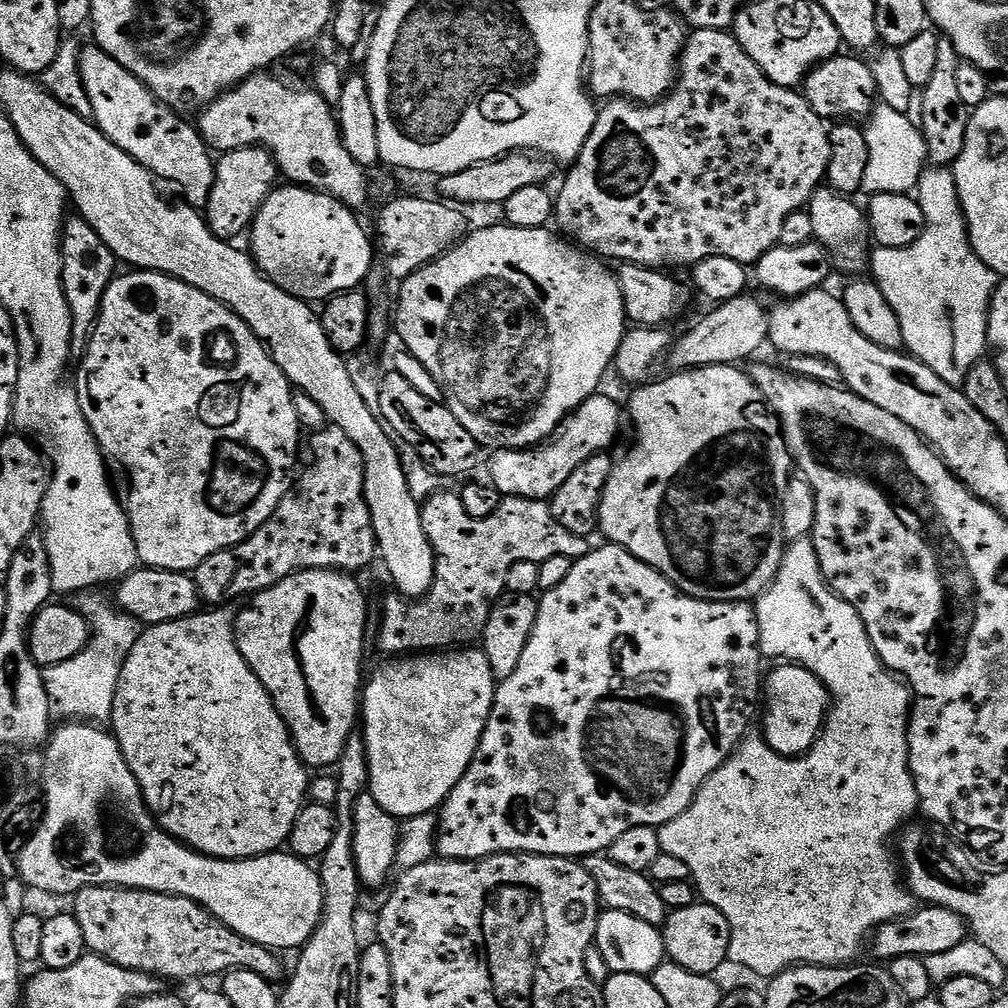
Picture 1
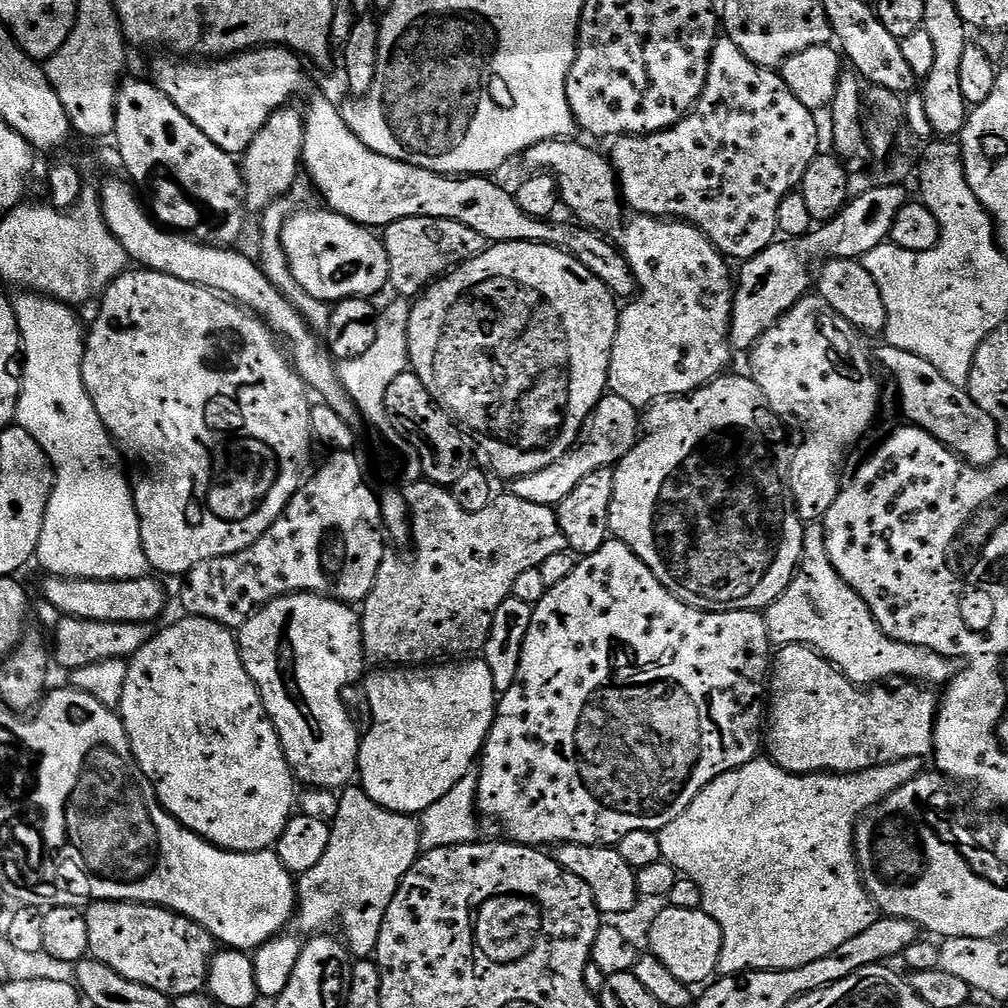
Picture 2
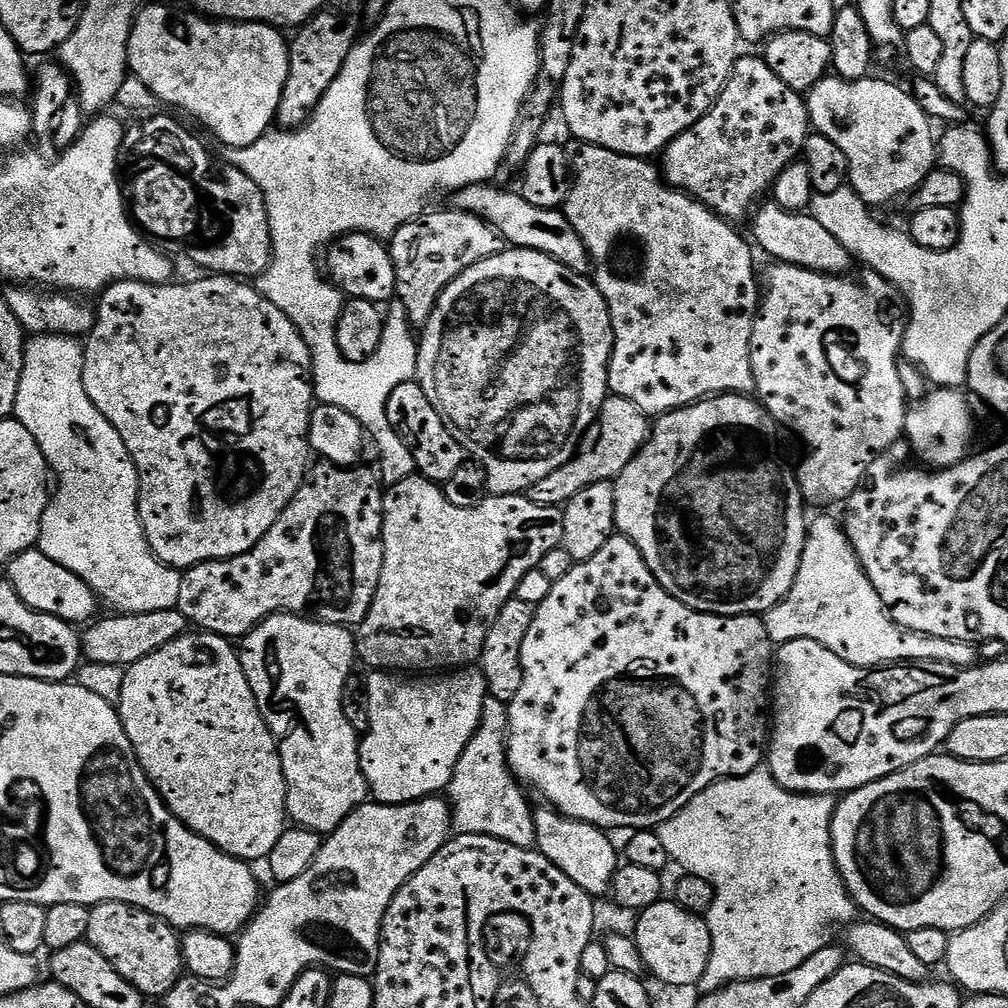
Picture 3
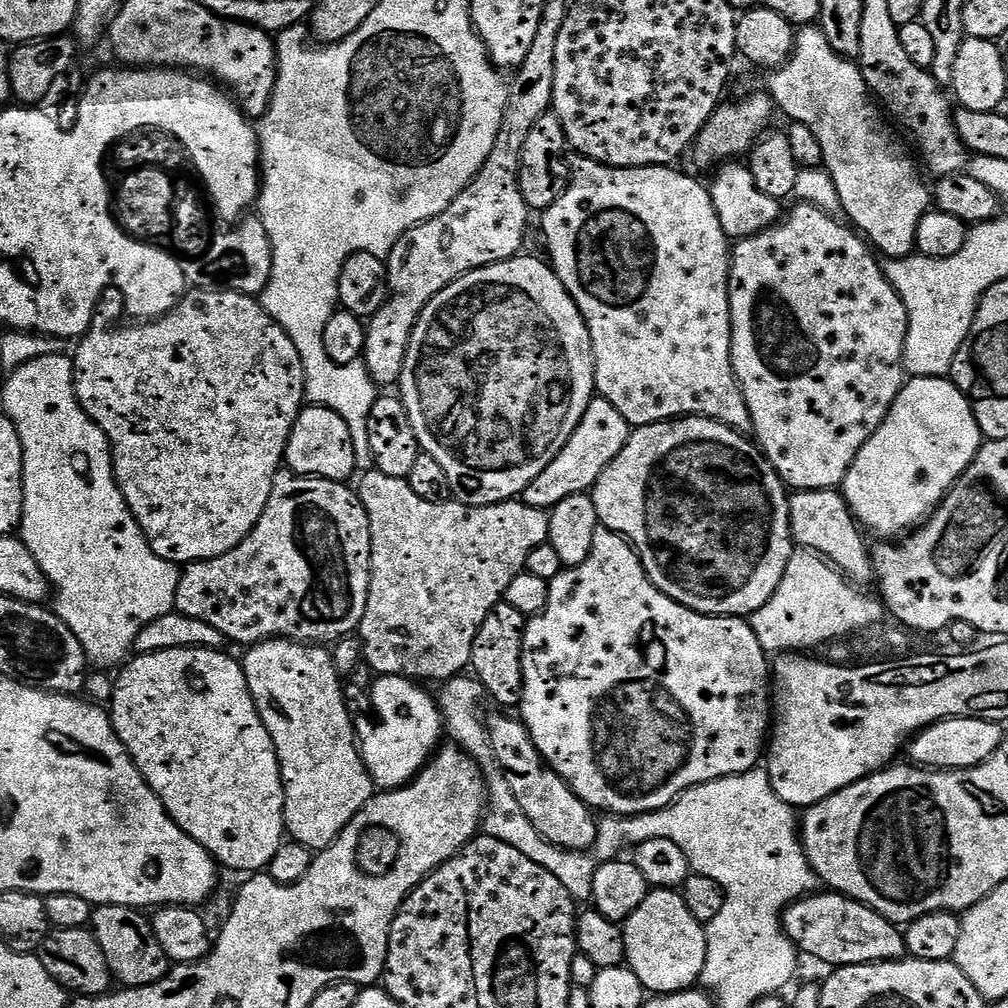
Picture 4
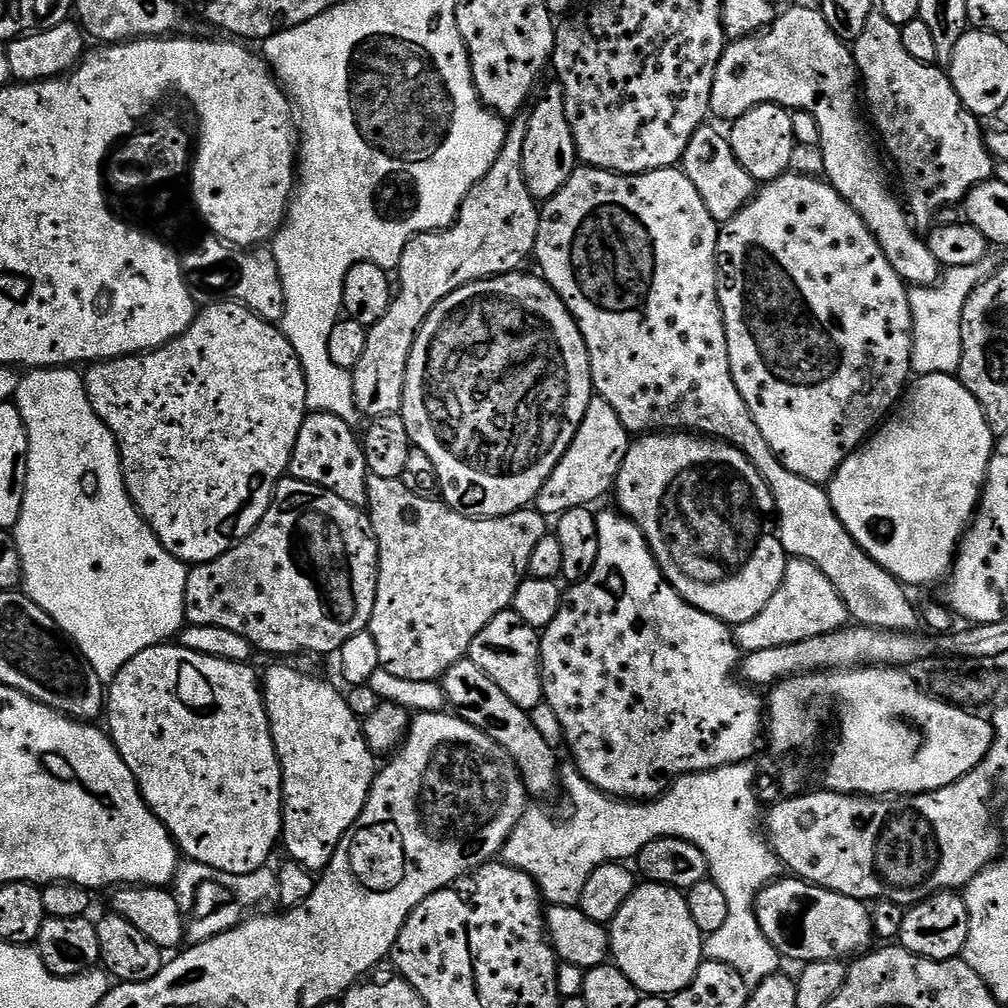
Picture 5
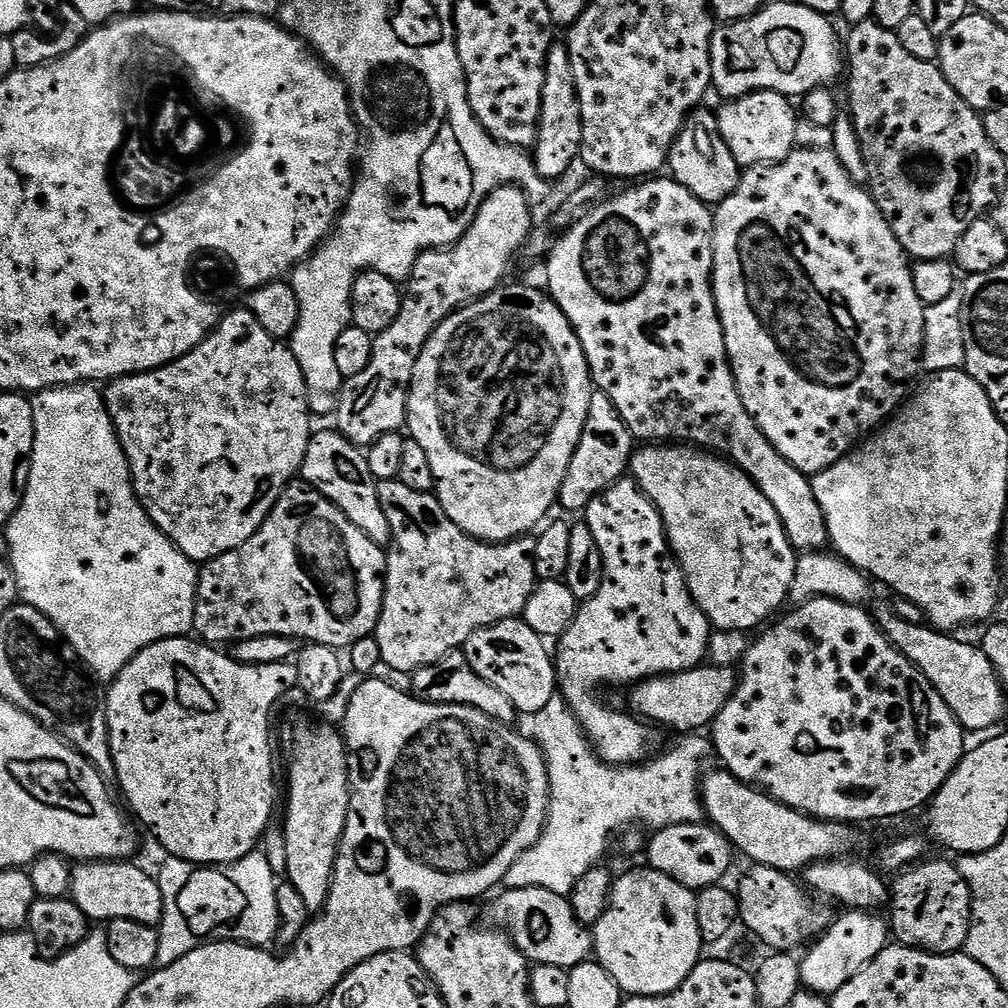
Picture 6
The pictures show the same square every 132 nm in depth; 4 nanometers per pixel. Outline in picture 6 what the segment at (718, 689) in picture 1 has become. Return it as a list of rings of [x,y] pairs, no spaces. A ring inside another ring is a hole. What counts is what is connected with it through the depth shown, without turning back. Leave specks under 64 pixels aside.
[[[621,478],[617,480],[616,483],[610,485],[602,494],[595,496],[595,498],[589,502],[586,509],[586,522],[590,526],[590,534],[594,534],[594,542],[598,542],[598,550],[602,554],[604,581],[602,582],[602,586],[598,586],[598,594],[594,594],[594,598],[583,601],[583,603],[577,607],[574,622],[570,622],[568,629],[558,637],[557,644],[560,645],[554,648],[554,663],[556,666],[558,688],[563,695],[565,704],[571,708],[572,713],[576,715],[576,719],[579,720],[580,724],[583,726],[584,733],[588,735],[588,740],[591,742],[593,748],[596,749],[596,755],[599,756],[604,763],[617,766],[642,764],[657,751],[656,736],[651,732],[653,729],[649,727],[645,721],[637,718],[635,715],[629,714],[627,711],[624,711],[625,713],[615,712],[614,709],[607,708],[607,706],[600,701],[600,696],[596,691],[598,691],[599,688],[606,687],[607,684],[625,684],[625,686],[631,686],[653,676],[671,676],[674,672],[685,672],[691,668],[700,667],[701,664],[705,663],[708,655],[708,643],[710,642],[714,629],[712,625],[708,623],[704,611],[696,605],[694,598],[690,594],[688,584],[684,581],[684,572],[680,569],[680,564],[676,561],[676,557],[672,555],[672,549],[668,546],[668,536],[664,533],[664,523],[658,514],[658,510],[654,506],[654,502],[650,502],[648,495],[638,487],[635,480],[631,478]]]

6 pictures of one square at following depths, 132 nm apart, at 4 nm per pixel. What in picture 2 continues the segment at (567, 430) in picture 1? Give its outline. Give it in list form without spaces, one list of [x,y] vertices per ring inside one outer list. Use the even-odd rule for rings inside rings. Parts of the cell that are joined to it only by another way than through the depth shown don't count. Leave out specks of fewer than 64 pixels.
[[[605,394],[589,414],[572,451],[558,458],[558,462],[534,474],[515,477],[511,481],[511,495],[535,504],[558,505],[562,502],[562,498],[566,498],[566,494],[570,494],[570,490],[574,490],[574,486],[578,486],[578,482],[582,482],[582,478],[586,478],[586,474],[594,474],[594,470],[599,468],[612,468],[619,465],[625,454],[636,445],[641,432],[641,413],[634,406],[630,406],[630,402]]]

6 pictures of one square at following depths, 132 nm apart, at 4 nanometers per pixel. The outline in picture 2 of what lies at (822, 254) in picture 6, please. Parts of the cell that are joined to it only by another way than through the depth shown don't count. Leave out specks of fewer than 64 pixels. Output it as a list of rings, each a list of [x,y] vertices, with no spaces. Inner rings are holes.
[[[809,294],[794,305],[750,349],[748,364],[752,367],[750,378],[766,394],[766,402],[774,414],[789,429],[796,431],[796,453],[792,456],[792,473],[787,473],[786,483],[792,502],[801,520],[823,521],[825,514],[840,497],[840,471],[848,460],[848,451],[868,432],[876,416],[876,403],[880,400],[880,384],[876,381],[874,352],[868,349],[869,337],[846,318],[842,318],[819,294]]]

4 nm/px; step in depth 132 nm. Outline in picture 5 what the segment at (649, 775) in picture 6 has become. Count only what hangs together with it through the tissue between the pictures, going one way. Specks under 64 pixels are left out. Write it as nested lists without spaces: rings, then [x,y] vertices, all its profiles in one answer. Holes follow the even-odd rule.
[[[744,760],[740,764],[731,764],[716,768],[712,772],[695,772],[672,781],[668,789],[655,800],[629,802],[623,798],[613,798],[600,792],[583,774],[575,770],[565,771],[562,776],[563,791],[568,791],[572,799],[572,817],[559,824],[548,812],[529,806],[525,808],[518,826],[510,834],[504,844],[503,863],[517,868],[536,881],[540,887],[541,897],[549,905],[566,904],[576,906],[580,903],[582,886],[586,886],[586,878],[598,866],[613,862],[631,861],[642,850],[642,846],[650,846],[658,838],[678,838],[685,840],[700,850],[708,863],[708,876],[722,889],[726,897],[726,922],[714,934],[704,937],[704,954],[707,959],[717,960],[742,974],[744,981],[750,986],[762,982],[768,976],[775,976],[781,971],[782,957],[762,934],[756,917],[756,896],[763,888],[768,887],[781,875],[780,859],[768,845],[763,835],[756,833],[756,823],[761,823],[762,808],[756,797],[756,768],[752,760]]]

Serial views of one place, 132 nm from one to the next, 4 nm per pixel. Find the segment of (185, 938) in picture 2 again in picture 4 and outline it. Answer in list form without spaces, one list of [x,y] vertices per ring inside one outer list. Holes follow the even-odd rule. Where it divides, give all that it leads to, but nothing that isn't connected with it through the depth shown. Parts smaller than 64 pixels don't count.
[[[101,904],[92,913],[90,931],[98,946],[102,946],[102,954],[106,954],[108,969],[112,971],[113,977],[117,981],[121,980],[124,988],[141,988],[147,984],[158,982],[162,977],[168,975],[170,971],[170,961],[168,955],[158,946],[158,940],[154,938],[150,920],[143,911],[117,904]]]

